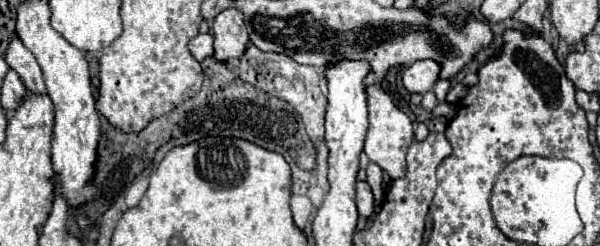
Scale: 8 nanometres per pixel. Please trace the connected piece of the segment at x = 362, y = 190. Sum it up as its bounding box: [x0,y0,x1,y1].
[356,182,374,216]

